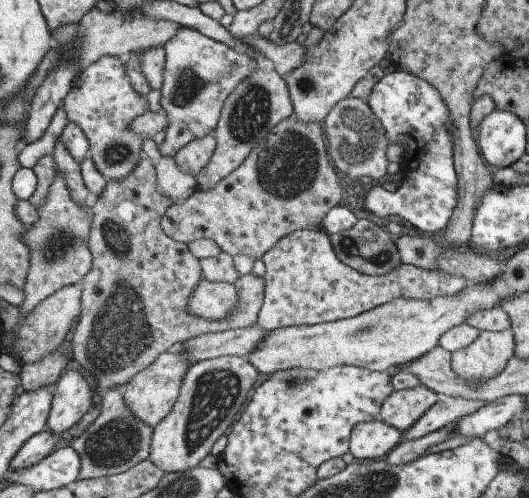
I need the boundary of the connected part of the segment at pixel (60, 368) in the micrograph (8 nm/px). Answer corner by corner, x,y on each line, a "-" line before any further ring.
67,342
33,364
22,364
18,374
24,390
32,391
41,385
56,383
70,360

